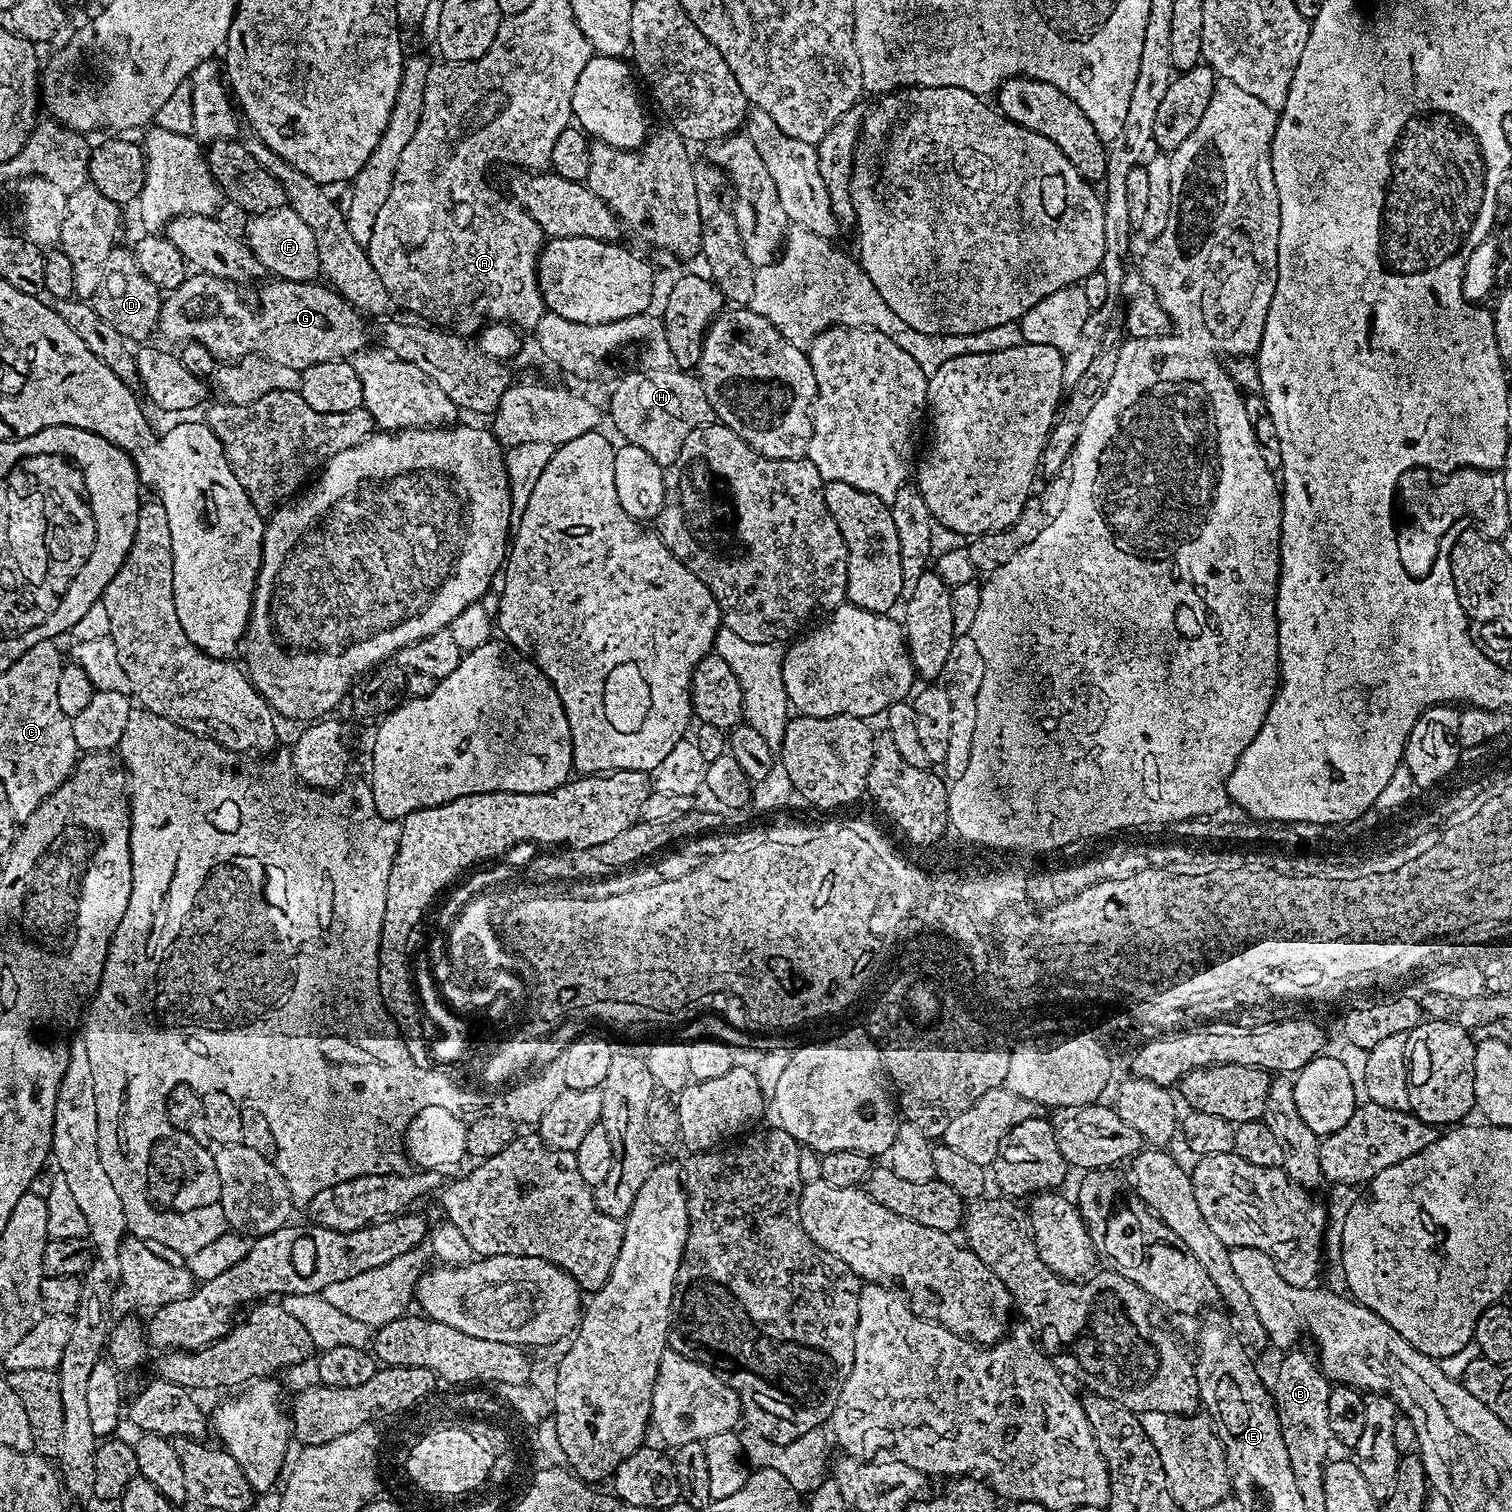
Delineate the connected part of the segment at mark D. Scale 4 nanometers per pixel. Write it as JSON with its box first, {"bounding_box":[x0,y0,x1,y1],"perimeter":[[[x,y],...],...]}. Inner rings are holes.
{"bounding_box":[90,246,162,342],"perimeter":[[[118,246],[112,251],[112,259],[108,261],[108,270],[104,273],[102,282],[98,290],[93,294],[90,301],[92,309],[118,334],[122,334],[129,342],[144,340],[153,331],[157,331],[160,322],[160,305],[162,303],[162,293],[160,288],[142,272],[136,264],[135,255],[128,252],[124,246]]]}

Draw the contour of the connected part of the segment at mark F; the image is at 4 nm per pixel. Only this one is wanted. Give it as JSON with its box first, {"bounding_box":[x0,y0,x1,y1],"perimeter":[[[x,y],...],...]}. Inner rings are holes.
{"bounding_box":[246,206,321,282],"perimeter":[[[289,206],[261,216],[252,216],[248,223],[246,239],[250,250],[262,262],[265,273],[273,277],[312,282],[321,275],[318,242],[315,241],[314,233]]]}

